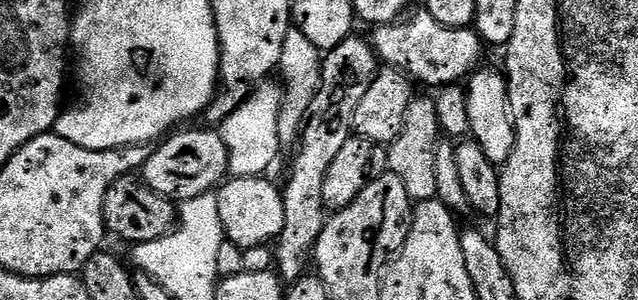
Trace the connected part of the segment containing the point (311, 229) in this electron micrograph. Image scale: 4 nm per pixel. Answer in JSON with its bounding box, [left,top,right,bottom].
[274,36,378,284]

